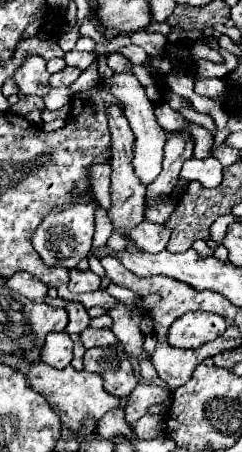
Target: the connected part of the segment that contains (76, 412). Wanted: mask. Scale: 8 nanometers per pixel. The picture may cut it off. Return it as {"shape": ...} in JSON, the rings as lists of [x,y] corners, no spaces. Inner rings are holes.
{"shape":[[[38,363],[38,365],[32,365],[26,375],[30,379],[30,387],[34,387],[38,393],[42,393],[46,397],[46,401],[60,415],[62,425],[68,427],[74,435],[80,433],[86,417],[100,421],[108,411],[114,411],[120,407],[120,399],[112,397],[108,391],[104,391],[102,379],[98,375],[90,375],[86,371],[76,371],[72,365],[68,365],[66,369],[54,369],[46,363]]]}

